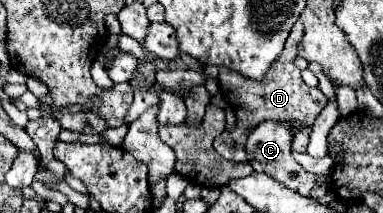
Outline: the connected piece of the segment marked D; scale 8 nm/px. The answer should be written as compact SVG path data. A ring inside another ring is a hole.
M297 21L295 27L291 29L291 35L285 43L283 53L279 55L279 59L273 63L271 71L267 71L267 75L263 77L263 83L251 83L251 79L243 79L243 75L235 75L235 71L225 71L219 69L219 87L223 97L229 101L229 105L233 107L235 115L237 115L237 127L233 131L223 131L213 147L215 151L235 163L243 163L245 161L245 141L249 135L249 127L259 125L261 121L273 119L273 121L301 121L303 129L297 131L295 139L293 139L293 151L305 153L307 151L307 143L309 143L309 133L311 133L311 125L317 119L317 115L321 113L321 109L327 103L327 97L317 89L317 87L309 87L303 83L301 79L301 71L295 67L295 59L297 59L297 43L303 37L303 23Z

